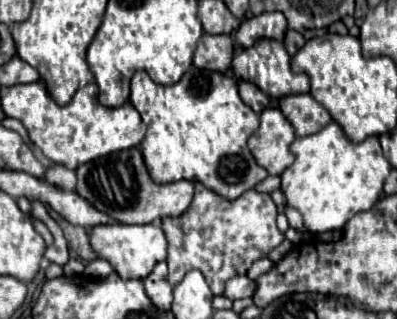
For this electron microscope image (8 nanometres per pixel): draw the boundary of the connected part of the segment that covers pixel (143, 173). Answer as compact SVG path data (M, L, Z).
M136 147L88 161L76 169L76 175L76 193L84 197L94 209L110 215L116 223L122 225L154 223L164 217L180 217L190 207L194 197L192 181L176 181L168 185L154 183L144 167L142 153Z

